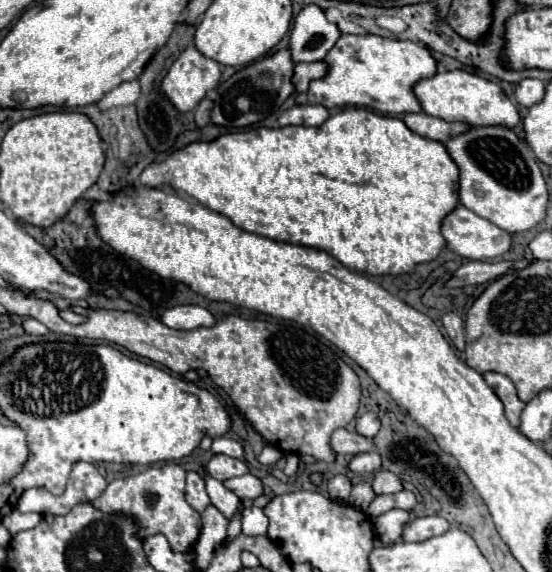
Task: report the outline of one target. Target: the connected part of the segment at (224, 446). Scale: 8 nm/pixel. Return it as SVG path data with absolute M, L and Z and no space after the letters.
M226 436L216 438L216 440L212 442L212 452L214 452L214 454L226 454L226 456L244 460L244 446L242 446L242 442L238 442L238 440L234 440L234 438L226 438Z

